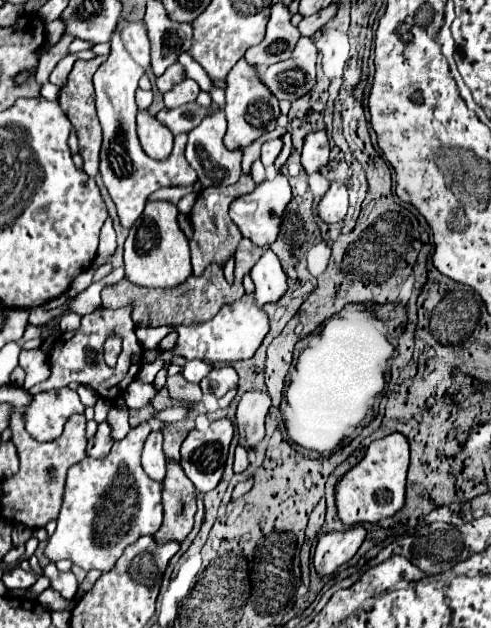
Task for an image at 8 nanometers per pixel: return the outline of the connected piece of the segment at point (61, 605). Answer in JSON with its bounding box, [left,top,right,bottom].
[37,589,73,611]

